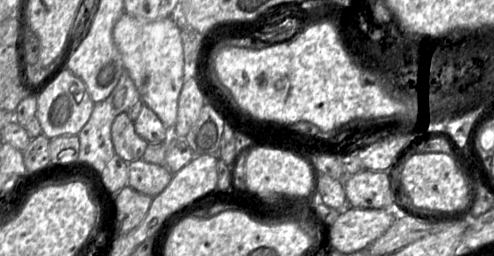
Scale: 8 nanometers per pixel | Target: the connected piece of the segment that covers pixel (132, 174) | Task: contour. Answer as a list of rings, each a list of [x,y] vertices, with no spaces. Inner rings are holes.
[[[138,159],[128,163],[128,186],[150,197],[159,195],[171,182],[173,174],[165,165]]]

